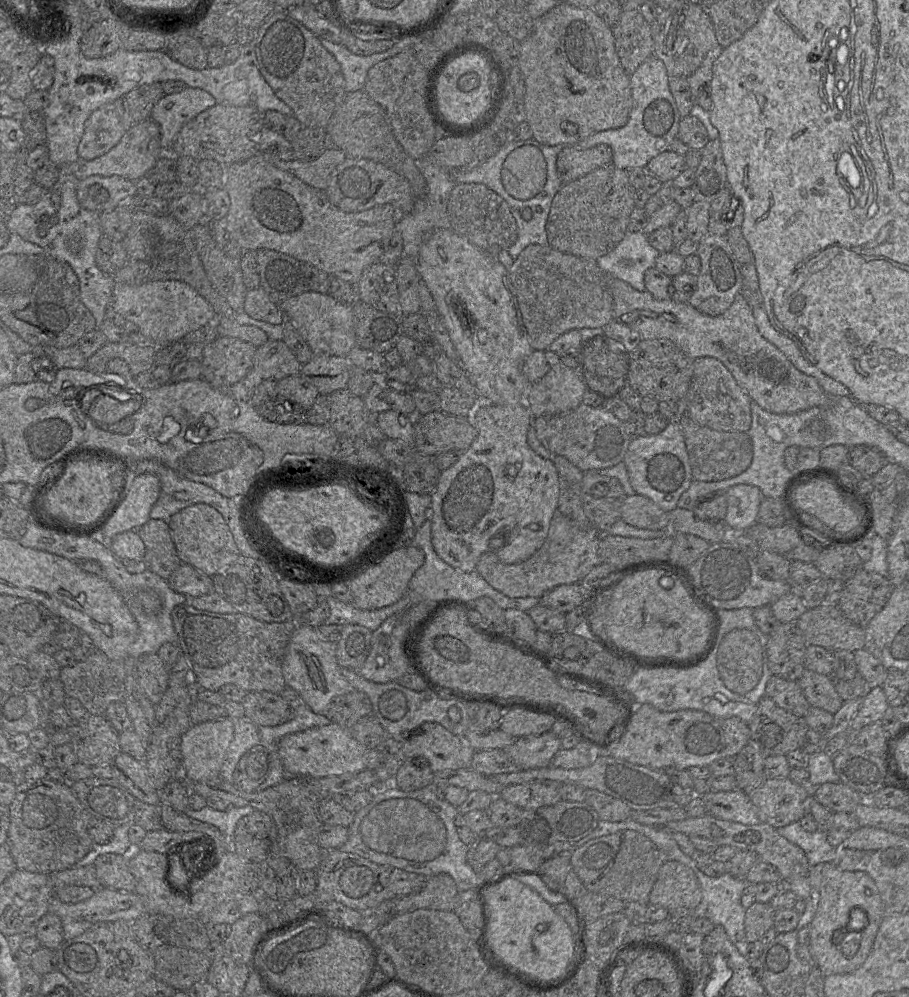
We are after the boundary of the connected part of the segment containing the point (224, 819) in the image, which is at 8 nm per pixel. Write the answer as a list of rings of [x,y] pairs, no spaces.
[[[205,806],[200,810],[192,810],[188,808],[185,813],[194,819],[216,826],[228,837],[231,847],[231,836],[235,831],[237,822],[240,818],[250,814],[254,810],[255,809],[251,806],[232,806],[229,810],[219,811],[209,806]]]

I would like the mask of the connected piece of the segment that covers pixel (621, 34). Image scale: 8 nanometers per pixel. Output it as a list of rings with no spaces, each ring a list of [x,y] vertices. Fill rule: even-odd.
[[[639,9],[623,10],[612,32],[616,53],[628,75],[654,55],[651,25]]]

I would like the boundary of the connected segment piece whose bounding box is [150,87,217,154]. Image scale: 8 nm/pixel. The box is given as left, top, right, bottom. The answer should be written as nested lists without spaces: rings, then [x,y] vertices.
[[[186,87],[180,92],[165,94],[150,114],[161,130],[163,154],[171,154],[176,136],[185,123],[215,104],[215,98],[201,88]]]

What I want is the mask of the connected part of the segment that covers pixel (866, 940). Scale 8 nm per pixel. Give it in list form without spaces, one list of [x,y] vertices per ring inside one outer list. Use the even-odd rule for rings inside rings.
[[[822,862],[812,866],[807,874],[812,889],[811,897],[816,898],[816,912],[809,924],[809,949],[812,962],[824,974],[847,974],[855,971],[867,959],[885,909],[874,880],[862,871],[843,871],[833,862]],[[853,908],[863,909],[867,913],[868,922],[864,927],[859,924],[859,916],[850,917]]]

